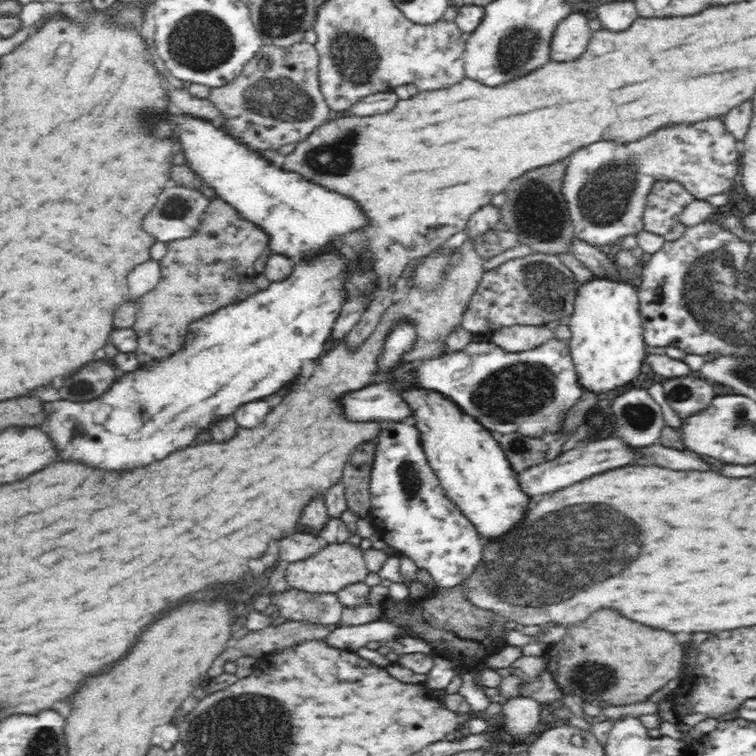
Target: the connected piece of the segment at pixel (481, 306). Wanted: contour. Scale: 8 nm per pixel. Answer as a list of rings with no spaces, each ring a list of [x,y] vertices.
[[[532,252],[525,257],[510,259],[485,274],[473,296],[473,302],[465,312],[461,326],[464,331],[474,335],[488,335],[495,330],[504,330],[511,326],[546,325],[562,316],[571,317],[577,292],[581,288],[577,276],[586,272],[586,267],[573,254],[558,256]]]

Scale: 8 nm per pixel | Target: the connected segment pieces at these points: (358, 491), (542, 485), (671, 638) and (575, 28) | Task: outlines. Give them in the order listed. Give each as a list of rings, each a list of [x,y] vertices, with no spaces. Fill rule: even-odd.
[[[370,442],[356,450],[352,464],[348,464],[344,470],[342,483],[347,508],[358,518],[369,518],[371,504],[368,490],[373,460],[374,444]]]
[[[618,436],[599,439],[569,451],[564,451],[555,459],[545,461],[540,466],[528,468],[526,472],[519,474],[518,479],[521,482],[521,487],[530,496],[548,494],[548,492],[555,493],[558,490],[562,490],[562,488],[566,488],[566,486],[572,486],[572,484],[582,482],[586,478],[592,478],[596,474],[606,474],[606,472],[616,470],[616,468],[624,468],[624,466],[632,466],[632,464],[643,462],[644,454],[642,452],[645,452],[645,447],[632,446]]]
[[[614,608],[594,612],[588,620],[572,626],[566,636],[554,645],[556,647],[552,655],[556,664],[550,661],[549,672],[554,676],[561,690],[578,696],[584,701],[606,700],[610,705],[642,702],[648,694],[656,692],[680,674],[680,662],[676,660],[680,646],[676,636],[666,630],[654,630],[650,626],[642,626],[640,622],[622,616]]]
[[[583,13],[571,14],[558,25],[554,33],[551,52],[553,60],[566,62],[580,58],[594,33]]]

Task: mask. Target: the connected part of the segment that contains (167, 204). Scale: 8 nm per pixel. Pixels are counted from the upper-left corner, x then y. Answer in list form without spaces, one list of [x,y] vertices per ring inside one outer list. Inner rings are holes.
[[[171,183],[158,196],[158,204],[154,206],[154,210],[146,216],[146,220],[144,220],[146,232],[154,234],[160,242],[168,243],[178,239],[194,237],[201,229],[202,217],[205,210],[209,208],[210,203],[210,198],[203,194],[202,190],[197,186],[188,188],[188,186],[177,186]]]

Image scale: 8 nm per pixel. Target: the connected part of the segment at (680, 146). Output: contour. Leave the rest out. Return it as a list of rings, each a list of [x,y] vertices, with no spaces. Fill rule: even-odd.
[[[721,115],[706,120],[700,120],[700,122],[690,122],[690,124],[672,124],[672,126],[664,126],[664,128],[660,128],[660,130],[650,132],[646,138],[640,138],[640,140],[634,140],[634,142],[626,142],[626,144],[612,142],[612,140],[600,140],[600,142],[594,142],[594,144],[590,144],[590,146],[586,146],[586,150],[578,150],[578,152],[572,156],[570,164],[568,164],[568,172],[566,172],[563,186],[570,216],[575,226],[576,240],[590,247],[607,250],[612,245],[620,244],[626,236],[632,236],[632,234],[638,235],[643,228],[642,217],[650,191],[656,185],[662,184],[663,182],[675,182],[682,185],[685,191],[688,191],[690,195],[699,201],[706,201],[709,196],[722,194],[725,190],[732,189],[732,186],[736,188],[738,184],[736,184],[734,180],[736,180],[736,174],[740,172],[740,170],[738,170],[738,162],[740,162],[739,158],[741,157],[741,154],[738,154],[738,150],[736,150],[736,144],[741,143],[736,142],[736,137],[728,131],[724,118]]]

